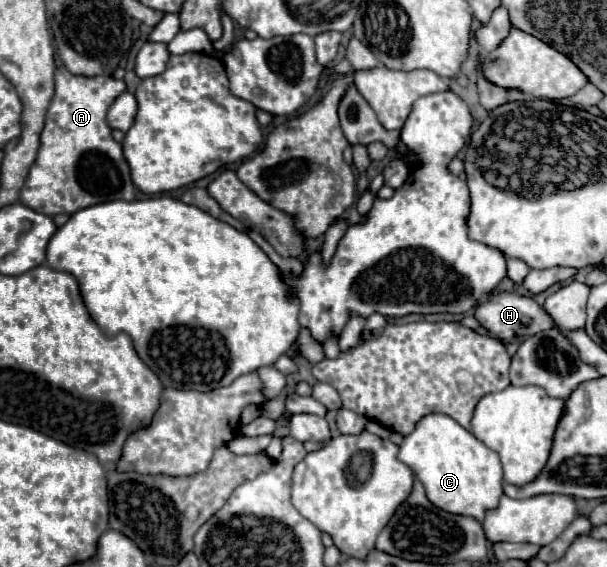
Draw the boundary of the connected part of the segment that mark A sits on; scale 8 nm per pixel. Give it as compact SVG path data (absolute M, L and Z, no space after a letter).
M65 67L55 71L55 97L47 111L47 121L41 133L41 147L39 147L37 159L31 165L31 171L21 189L19 201L23 205L51 217L59 213L71 215L79 209L85 209L89 205L103 203L103 201L113 201L113 199L133 201L135 199L135 187L129 175L129 165L123 157L121 145L113 139L111 127L107 123L107 109L115 101L115 97L121 95L123 91L125 91L125 83L113 77L73 75Z

